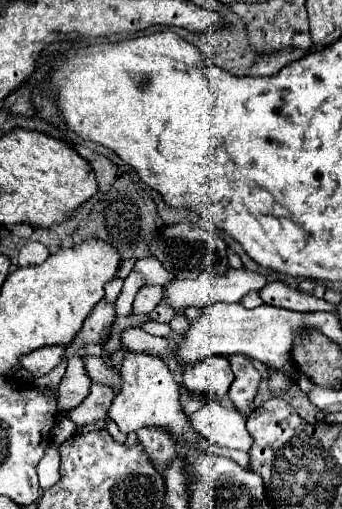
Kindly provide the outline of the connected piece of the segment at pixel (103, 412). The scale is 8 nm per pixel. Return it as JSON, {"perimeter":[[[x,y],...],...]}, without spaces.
{"perimeter":[[[91,384],[87,398],[75,410],[71,410],[67,418],[75,422],[75,426],[87,426],[87,424],[95,424],[97,420],[107,420],[107,410],[113,398],[115,394],[109,386]]]}

